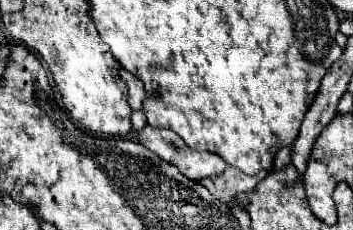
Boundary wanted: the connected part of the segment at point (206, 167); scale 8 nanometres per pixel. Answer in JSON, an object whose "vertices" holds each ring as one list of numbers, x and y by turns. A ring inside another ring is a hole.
{"vertices":[[147,124,143,130,139,130,139,142,155,152,159,158,177,166,179,172,191,180,215,176,227,168,221,156,187,148,183,138,167,128,155,128]]}

